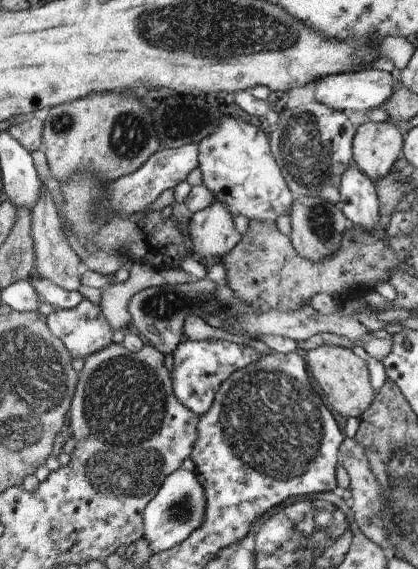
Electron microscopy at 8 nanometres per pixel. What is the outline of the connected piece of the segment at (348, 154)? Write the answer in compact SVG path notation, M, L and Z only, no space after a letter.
M313 101L297 108L284 108L275 126L268 129L271 152L293 196L321 196L339 206L341 176L354 165L352 140L356 128L343 111Z

